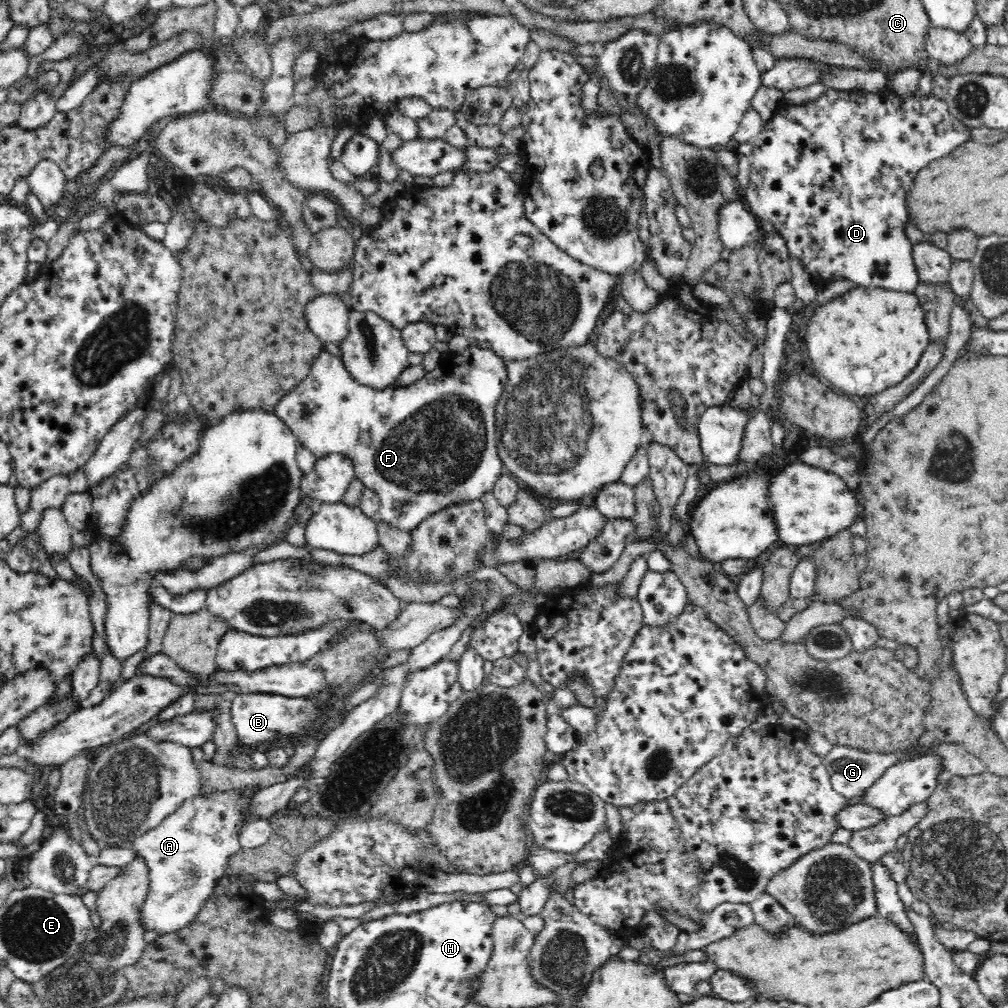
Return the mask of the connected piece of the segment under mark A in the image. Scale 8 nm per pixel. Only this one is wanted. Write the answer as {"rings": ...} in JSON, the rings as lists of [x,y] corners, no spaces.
{"rings":[[[248,787],[242,794],[238,790],[224,790],[224,792],[210,792],[196,794],[194,798],[186,800],[176,812],[168,815],[156,828],[148,829],[140,836],[132,837],[131,846],[138,851],[149,868],[150,892],[146,904],[142,908],[142,923],[145,931],[153,930],[160,936],[176,932],[190,924],[198,916],[204,901],[219,888],[222,878],[227,872],[230,856],[241,849],[239,830],[248,822],[243,822],[241,810],[247,807],[253,792]]]}

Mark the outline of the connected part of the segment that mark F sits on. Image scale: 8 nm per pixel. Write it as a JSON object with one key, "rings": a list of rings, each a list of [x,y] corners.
{"rings":[[[470,346],[466,350],[460,351],[460,364],[454,364],[454,368],[438,365],[430,372],[427,372],[420,380],[410,384],[408,388],[392,388],[390,386],[375,389],[354,380],[342,358],[330,354],[328,350],[323,350],[312,364],[310,374],[305,376],[292,389],[292,392],[288,392],[286,396],[281,397],[275,404],[273,413],[293,432],[293,435],[298,439],[299,446],[306,449],[306,451],[311,451],[317,461],[324,459],[327,455],[336,455],[337,453],[348,456],[354,464],[356,477],[366,488],[376,492],[381,500],[381,507],[378,512],[378,517],[382,519],[380,522],[410,533],[419,528],[424,520],[446,508],[446,506],[456,502],[461,503],[462,501],[480,499],[486,492],[494,491],[495,484],[499,480],[502,471],[504,471],[497,450],[496,406],[502,398],[504,386],[508,384],[507,361],[507,359],[496,355],[496,351]]]}

